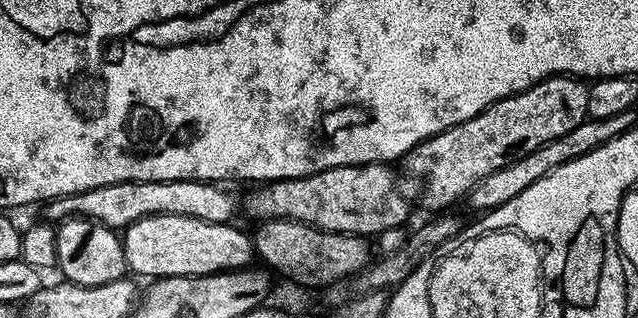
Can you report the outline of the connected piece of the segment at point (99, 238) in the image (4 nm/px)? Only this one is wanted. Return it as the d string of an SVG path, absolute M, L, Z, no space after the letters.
M74 217L60 221L57 234L56 265L66 281L83 286L101 286L122 280L128 273L123 240L114 229L96 224L94 220Z

